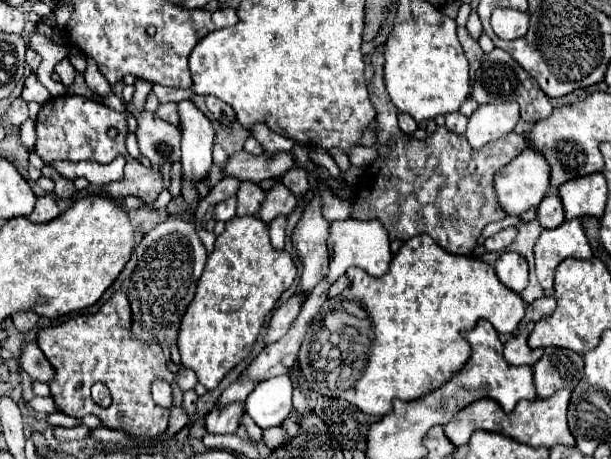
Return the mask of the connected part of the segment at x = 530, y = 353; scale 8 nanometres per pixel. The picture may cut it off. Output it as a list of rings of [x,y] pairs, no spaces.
[[[529,325],[525,331],[515,335],[505,343],[505,357],[511,365],[535,365],[537,353],[527,345],[527,337],[531,333],[533,325]]]

